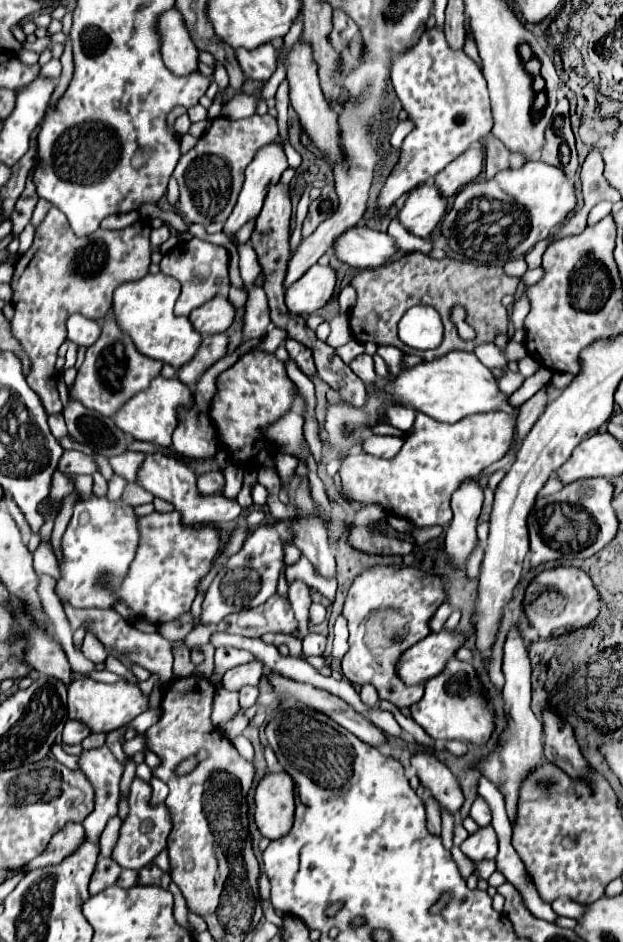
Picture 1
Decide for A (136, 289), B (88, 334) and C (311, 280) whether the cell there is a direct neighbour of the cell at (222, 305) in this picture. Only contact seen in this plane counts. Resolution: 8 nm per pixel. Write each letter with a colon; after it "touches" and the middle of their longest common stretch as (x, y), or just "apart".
A: touches (194, 327)
B: apart
C: apart

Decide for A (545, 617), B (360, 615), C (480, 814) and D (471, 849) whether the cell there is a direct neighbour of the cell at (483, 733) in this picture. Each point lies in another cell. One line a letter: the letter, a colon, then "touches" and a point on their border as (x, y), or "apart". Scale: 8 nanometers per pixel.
A: apart
B: touches (420, 697)
C: apart
D: apart

